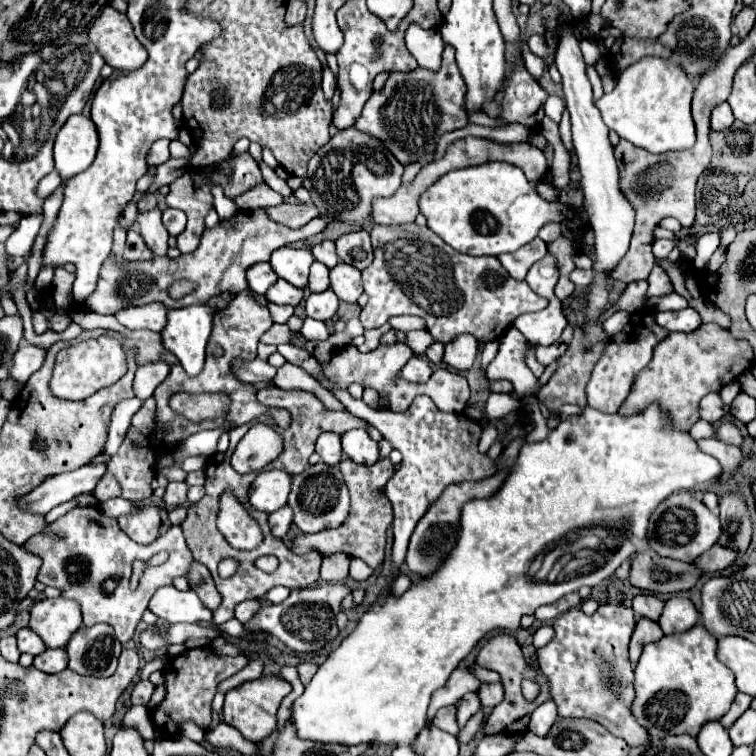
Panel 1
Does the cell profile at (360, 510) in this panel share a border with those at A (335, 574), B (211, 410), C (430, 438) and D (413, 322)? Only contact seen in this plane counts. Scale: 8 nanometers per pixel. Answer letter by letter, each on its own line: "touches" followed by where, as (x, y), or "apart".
A: touches (337, 553)
B: apart
C: touches (387, 497)
D: apart

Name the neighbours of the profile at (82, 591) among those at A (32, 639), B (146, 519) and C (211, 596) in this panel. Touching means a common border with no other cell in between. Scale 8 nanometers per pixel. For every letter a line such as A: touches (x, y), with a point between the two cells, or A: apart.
A: apart
B: touches (136, 541)
C: touches (188, 568)

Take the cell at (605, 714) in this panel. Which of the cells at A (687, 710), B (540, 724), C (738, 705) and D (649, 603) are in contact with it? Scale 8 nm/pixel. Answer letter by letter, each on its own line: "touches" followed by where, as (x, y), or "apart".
A: touches (631, 708)
B: touches (556, 707)
C: apart
D: touches (633, 611)

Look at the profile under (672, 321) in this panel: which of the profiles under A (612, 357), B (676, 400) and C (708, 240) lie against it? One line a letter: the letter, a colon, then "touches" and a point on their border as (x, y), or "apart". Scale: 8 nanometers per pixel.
A: touches (660, 324)
B: touches (686, 332)
C: apart

